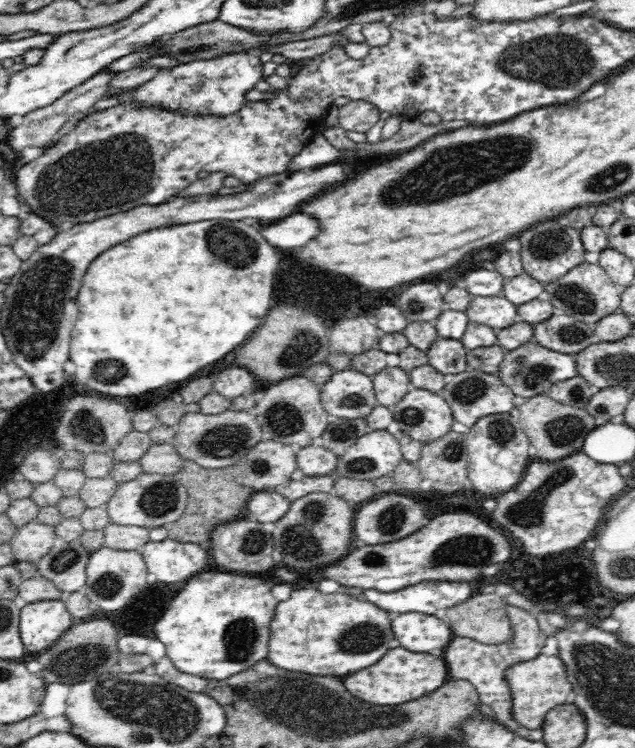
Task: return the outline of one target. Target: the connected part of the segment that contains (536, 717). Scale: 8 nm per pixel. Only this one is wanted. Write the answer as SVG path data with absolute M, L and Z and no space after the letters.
M540 653L535 659L515 664L507 670L505 675L512 691L513 715L522 726L530 730L540 729L548 711L561 704L573 704L573 689L566 679L566 667L560 657Z

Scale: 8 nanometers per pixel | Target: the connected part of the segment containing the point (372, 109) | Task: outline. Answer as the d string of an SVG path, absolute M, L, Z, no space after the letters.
M350 101L339 106L339 126L350 132L366 132L380 120L381 110L366 101Z

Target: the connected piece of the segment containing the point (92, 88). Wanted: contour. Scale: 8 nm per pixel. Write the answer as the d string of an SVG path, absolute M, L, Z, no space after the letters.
M104 69L98 74L92 76L91 79L86 80L79 84L76 88L68 91L64 96L56 99L52 104L47 107L36 109L23 116L22 123L14 127L7 136L7 144L13 147L13 150L20 153L28 146L44 146L44 144L51 144L54 134L56 134L67 119L79 112L86 112L92 108L96 102L102 100L111 80L118 74L115 70Z

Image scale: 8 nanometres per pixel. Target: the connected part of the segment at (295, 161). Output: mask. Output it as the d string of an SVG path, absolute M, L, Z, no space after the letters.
M322 135L312 136L312 140L289 162L288 170L312 169L322 164L330 164L340 159L340 152Z

